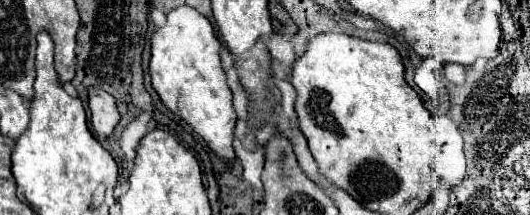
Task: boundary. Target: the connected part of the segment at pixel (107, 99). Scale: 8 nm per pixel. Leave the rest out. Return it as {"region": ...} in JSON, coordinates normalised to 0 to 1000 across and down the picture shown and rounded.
{"region":[[[168,414],[168,507],[175,609],[187,647],[202,647],[225,572],[225,516],[213,442],[198,433],[194,414]]]}

